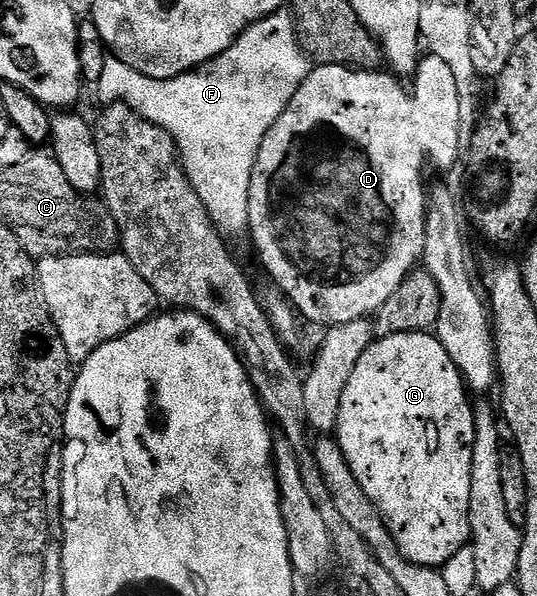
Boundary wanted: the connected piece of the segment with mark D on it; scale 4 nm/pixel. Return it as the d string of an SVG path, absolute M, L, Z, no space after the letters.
M432 55L422 56L413 81L413 93L408 93L403 86L397 81L398 78L389 71L366 71L363 69L348 69L342 65L317 65L312 71L305 76L304 83L299 87L299 91L295 91L295 95L291 99L291 103L283 111L283 115L279 115L279 119L271 127L271 131L267 131L267 135L263 139L263 143L259 147L259 155L255 159L255 167L251 175L251 191L249 192L249 228L248 236L253 236L253 245L257 248L257 253L261 256L261 265L267 272L273 276L273 281L278 285L280 292L284 294L290 305L297 310L302 318L305 317L309 321L314 321L320 327L328 327L331 325L342 325L343 323L351 323L352 321L364 321L372 318L379 309L383 307L388 300L398 291L400 284L409 277L409 274L416 270L422 264L425 256L425 210L427 208L427 184L425 185L425 160L430 157L435 164L441 169L449 169L457 161L457 156L462 156L463 142L461 140L461 124L459 123L459 91L455 83L455 75L451 75L451 71L447 67L447 63L443 63L443 59Z

